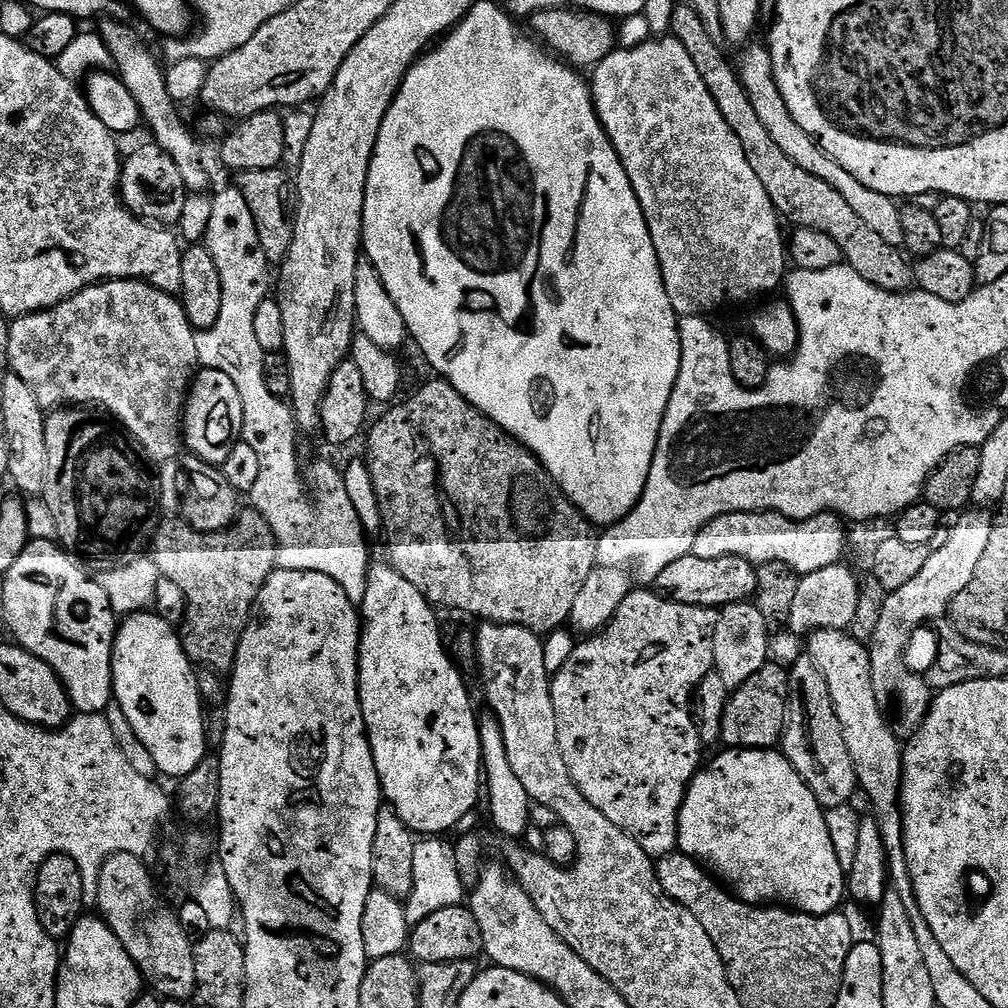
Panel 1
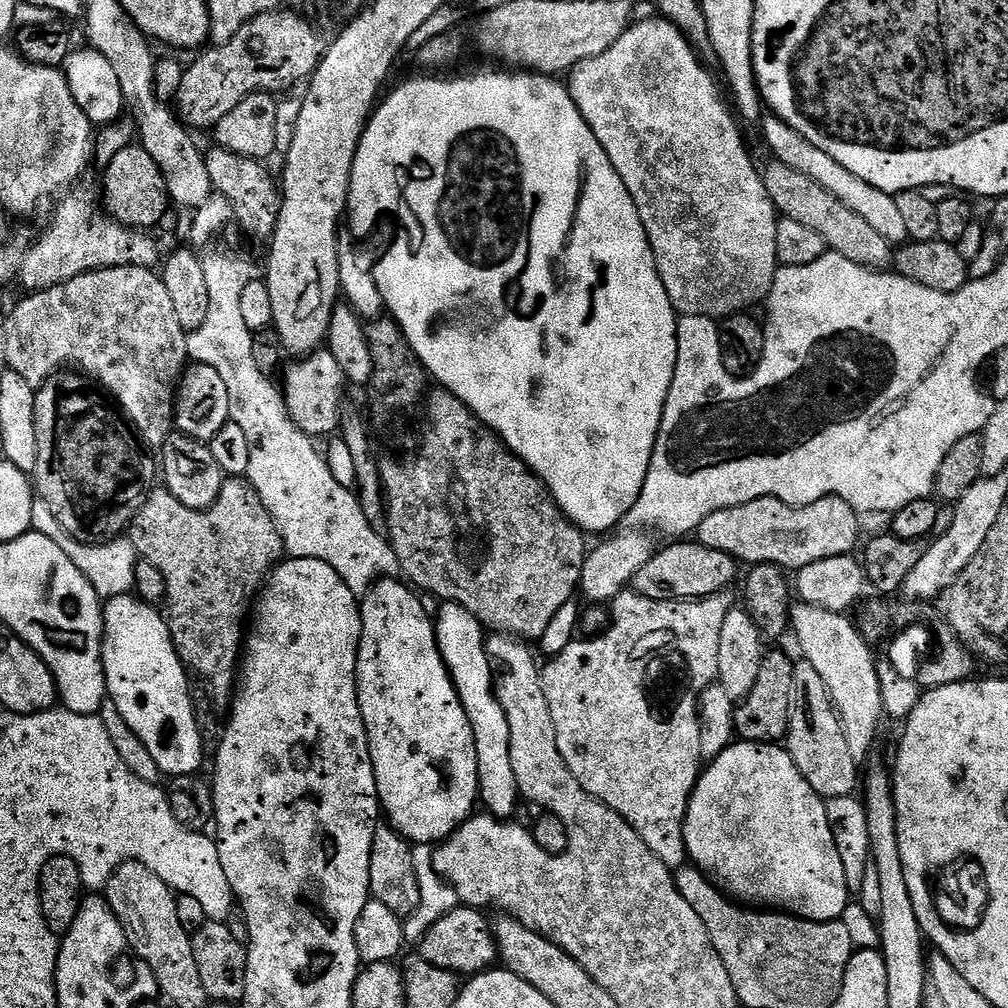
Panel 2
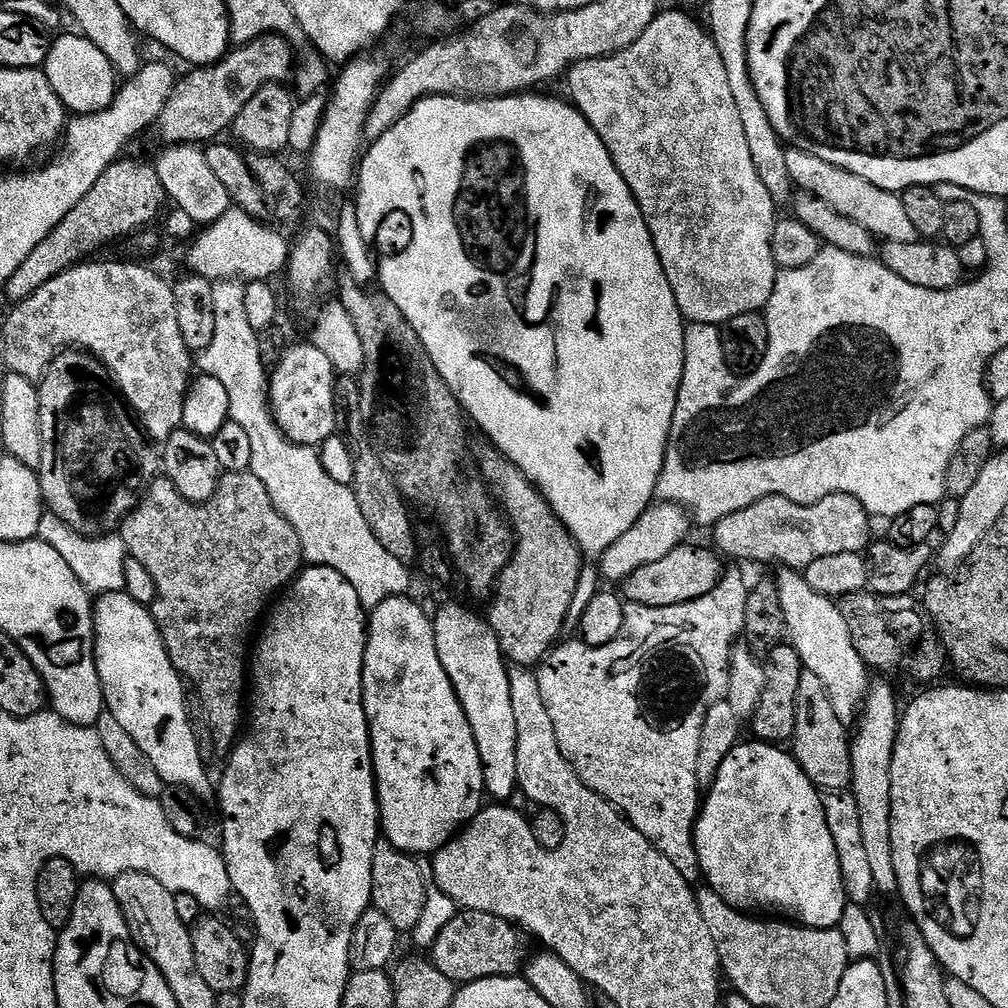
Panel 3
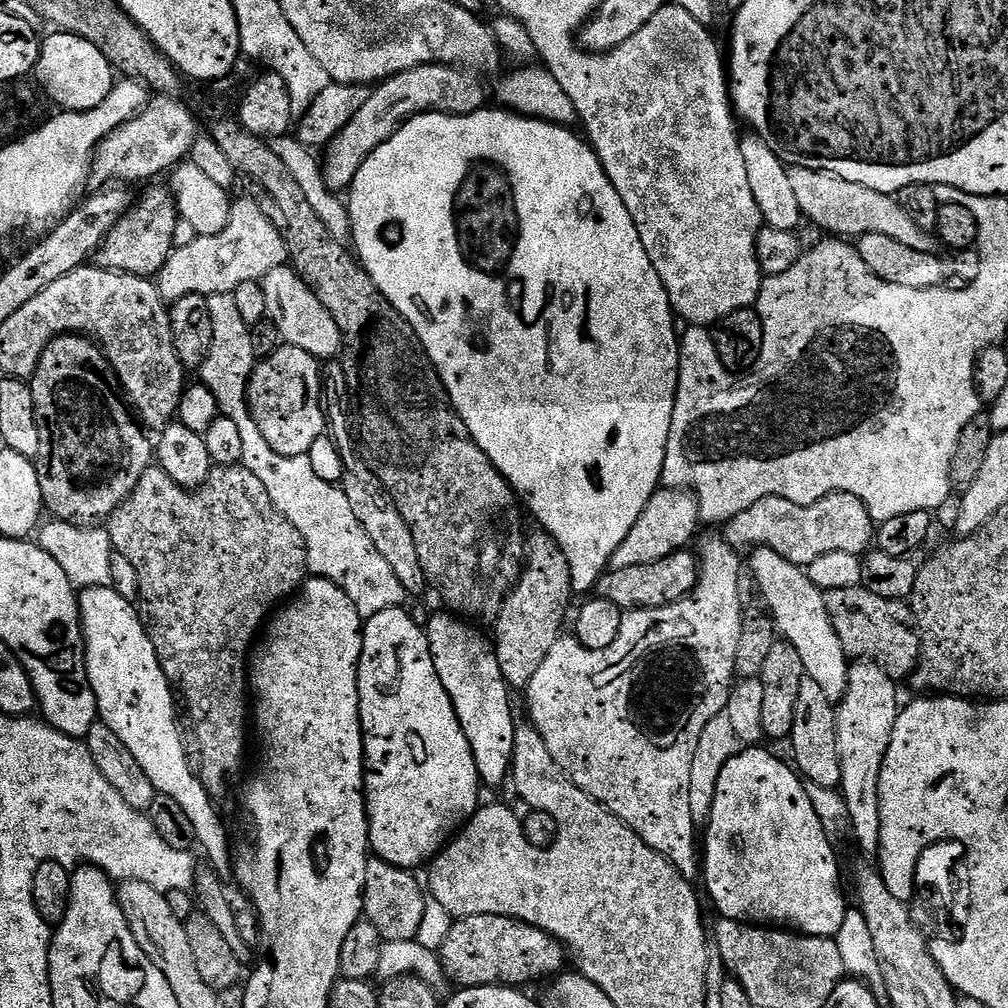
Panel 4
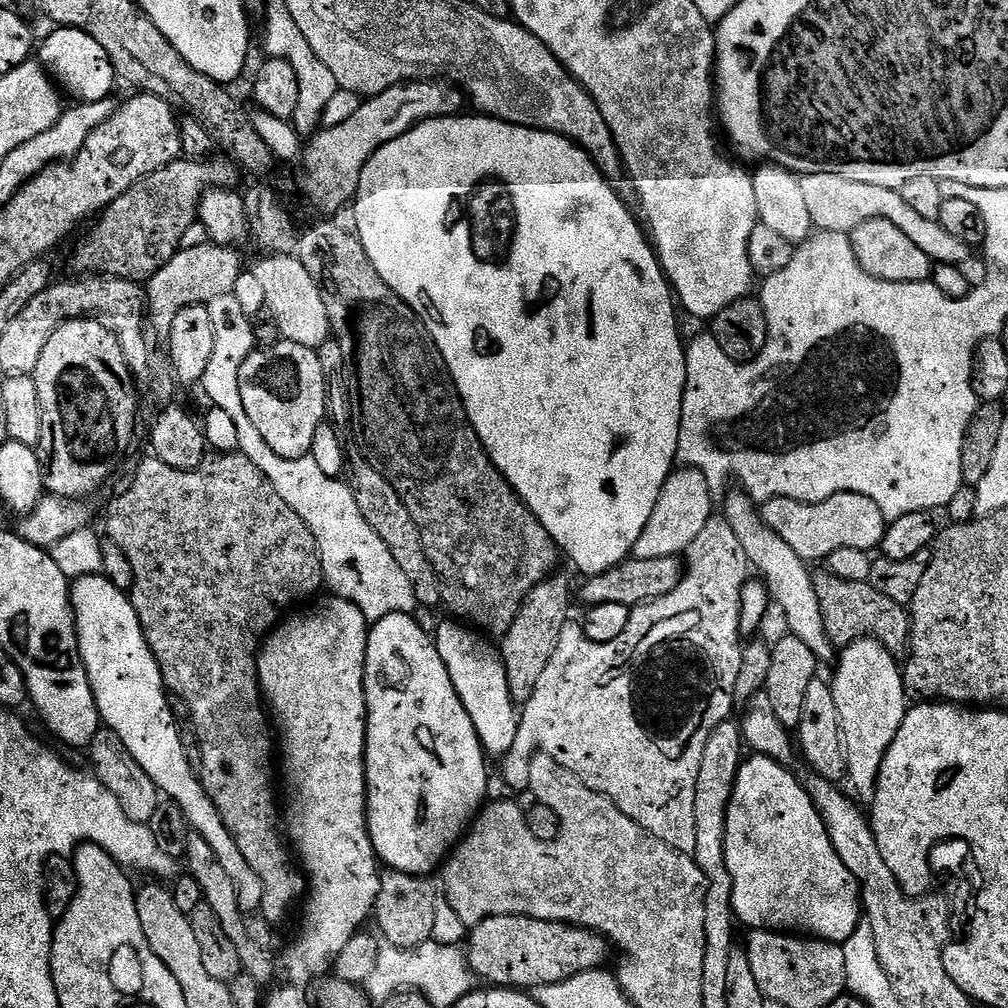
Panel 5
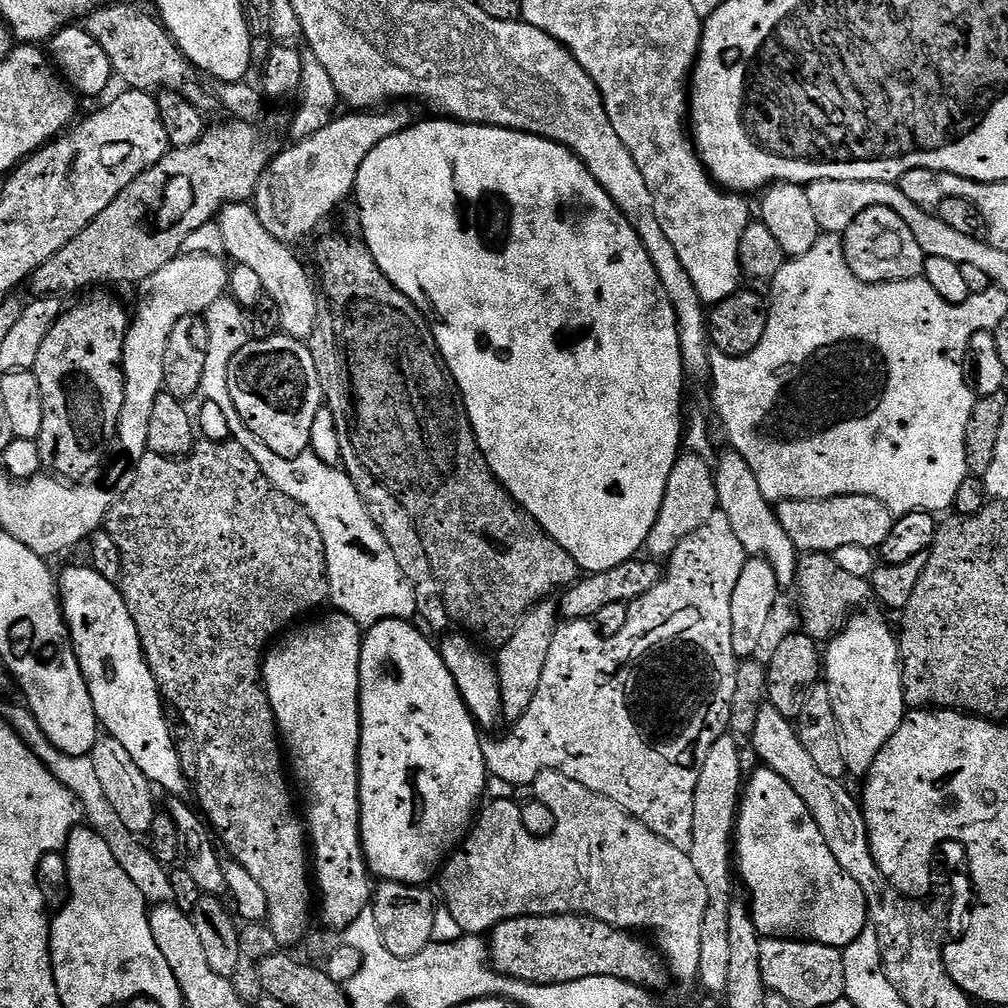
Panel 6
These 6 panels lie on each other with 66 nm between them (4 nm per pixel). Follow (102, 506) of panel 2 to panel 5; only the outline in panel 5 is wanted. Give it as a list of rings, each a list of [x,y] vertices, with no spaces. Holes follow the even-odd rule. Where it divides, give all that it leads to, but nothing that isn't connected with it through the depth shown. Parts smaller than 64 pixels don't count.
[[[85,318],[83,320],[68,320],[62,326],[50,334],[46,346],[42,346],[42,354],[38,358],[38,366],[34,373],[34,379],[38,386],[38,402],[42,406],[42,438],[38,445],[40,453],[40,465],[44,467],[44,486],[51,495],[63,496],[65,500],[87,501],[87,496],[92,496],[112,475],[116,467],[124,460],[128,447],[132,444],[136,432],[136,388],[132,385],[133,373],[128,367],[126,358],[122,354],[122,346],[118,342],[115,332],[109,330],[108,325],[96,318]]]

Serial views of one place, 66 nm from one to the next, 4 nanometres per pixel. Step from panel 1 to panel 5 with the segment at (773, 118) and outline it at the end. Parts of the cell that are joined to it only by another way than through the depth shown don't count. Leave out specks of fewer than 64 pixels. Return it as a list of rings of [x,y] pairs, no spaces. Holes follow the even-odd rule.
[[[810,174],[800,176],[802,194],[808,207],[813,225],[821,232],[847,232],[851,234],[862,222],[870,222],[874,218],[882,218],[886,222],[894,222],[922,254],[929,256],[937,265],[959,265],[966,262],[970,250],[958,238],[954,238],[939,220],[927,220],[917,214],[911,206],[900,197],[899,191],[886,186],[870,186],[870,182],[854,182],[842,178],[842,174]]]

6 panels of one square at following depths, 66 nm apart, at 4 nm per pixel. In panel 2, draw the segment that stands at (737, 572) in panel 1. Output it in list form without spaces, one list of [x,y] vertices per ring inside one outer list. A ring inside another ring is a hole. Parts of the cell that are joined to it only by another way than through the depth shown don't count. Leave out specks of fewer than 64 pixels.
[[[672,542],[669,548],[657,551],[642,566],[642,570],[634,581],[634,590],[640,595],[650,598],[651,600],[705,600],[708,596],[721,595],[736,580],[736,568],[738,561],[730,554],[722,550],[710,550],[706,545],[693,542],[693,544],[684,544],[688,542]]]

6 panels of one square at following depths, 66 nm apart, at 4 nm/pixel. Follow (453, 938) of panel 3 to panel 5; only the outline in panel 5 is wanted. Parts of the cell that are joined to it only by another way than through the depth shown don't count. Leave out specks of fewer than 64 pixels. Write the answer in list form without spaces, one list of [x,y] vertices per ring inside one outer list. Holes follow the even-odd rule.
[[[495,916],[471,925],[466,943],[468,964],[473,973],[480,976],[488,986],[513,990],[535,990],[551,984],[560,984],[584,972],[595,972],[608,960],[610,945],[599,932],[591,932],[579,924],[559,924],[549,920],[539,920],[529,916]]]

